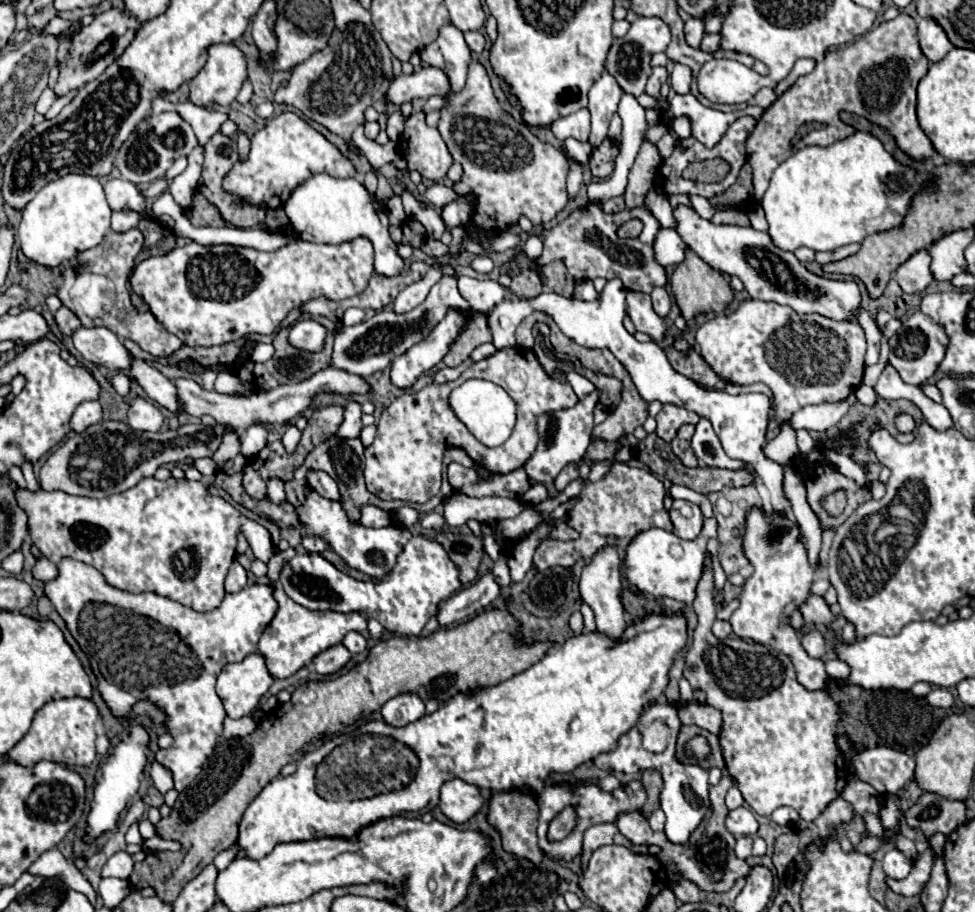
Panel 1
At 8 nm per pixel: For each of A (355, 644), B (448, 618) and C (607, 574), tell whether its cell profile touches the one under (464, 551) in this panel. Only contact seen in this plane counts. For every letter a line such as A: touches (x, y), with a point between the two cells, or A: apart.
A: apart
B: touches (473, 582)
C: apart

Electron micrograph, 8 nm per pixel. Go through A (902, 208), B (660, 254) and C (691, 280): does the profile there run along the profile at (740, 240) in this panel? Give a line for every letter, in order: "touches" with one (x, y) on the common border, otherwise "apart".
A: touches (777, 245)
B: touches (679, 236)
C: touches (703, 260)

